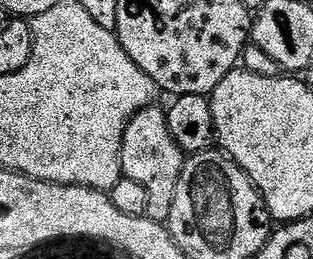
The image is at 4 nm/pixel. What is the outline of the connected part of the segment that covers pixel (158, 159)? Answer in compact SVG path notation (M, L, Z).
M150 106L139 110L129 119L127 130L123 134L121 151L121 175L139 182L147 190L147 216L150 220L165 224L171 214L171 202L175 202L175 186L179 186L179 174L183 174L186 153L171 138L167 130L166 109Z

